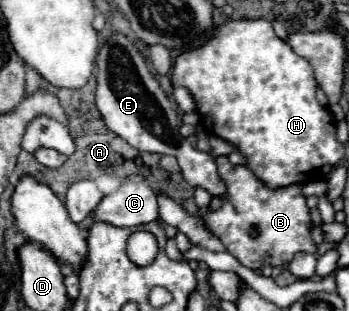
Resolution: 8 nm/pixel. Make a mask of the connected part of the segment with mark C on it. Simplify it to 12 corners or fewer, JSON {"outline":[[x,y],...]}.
{"outline":[[142,180],[102,198],[96,220],[138,226],[158,220],[158,194]]}

